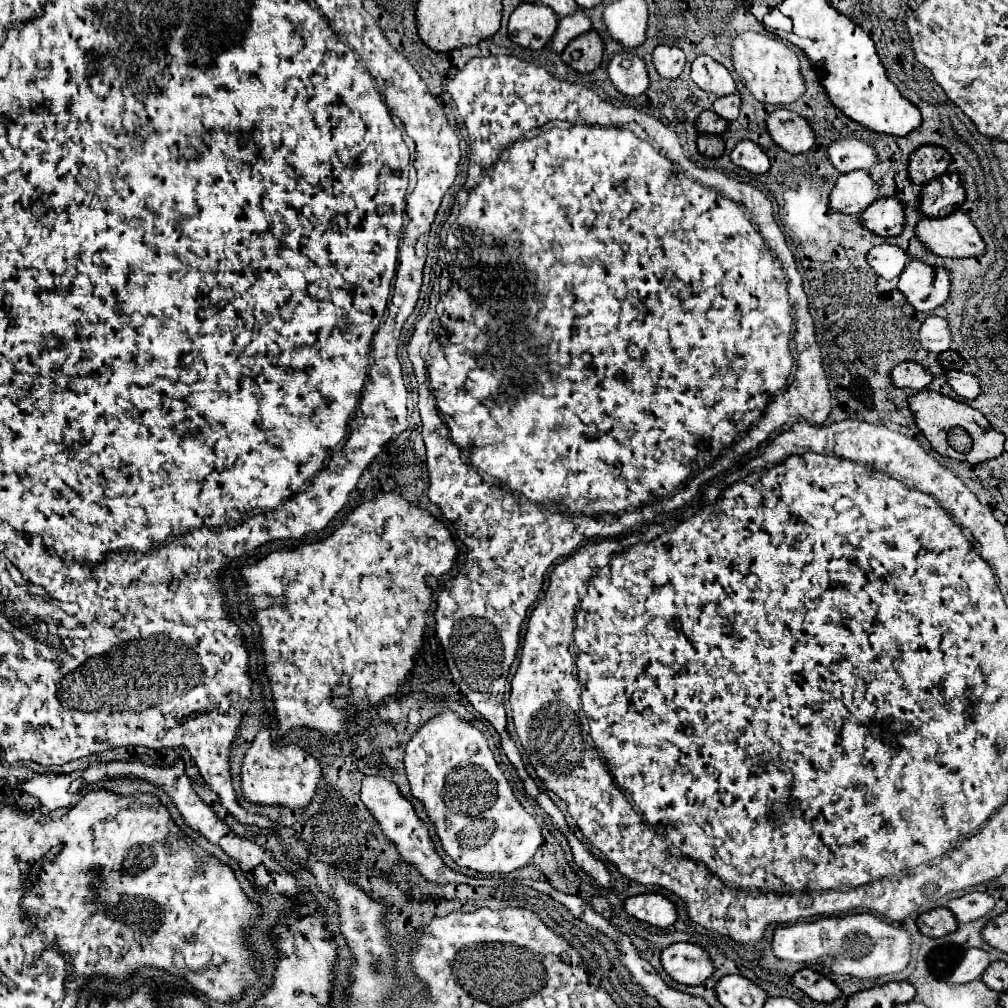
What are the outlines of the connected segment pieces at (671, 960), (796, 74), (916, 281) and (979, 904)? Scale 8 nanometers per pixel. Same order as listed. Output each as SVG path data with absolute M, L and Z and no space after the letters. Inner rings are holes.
M688 942L664 948L664 952L660 952L660 962L672 980L684 986L698 986L714 972L708 954L700 946Z
M742 32L740 36L736 36L732 40L732 62L734 62L734 70L736 74L740 76L742 84L750 90L750 94L758 100L758 102L764 102L764 104L780 104L780 106L786 106L794 100L798 100L802 94L804 94L804 80L802 80L802 74L800 74L800 62L796 58L796 54L782 42L776 40L776 36L768 34L768 32Z
M912 260L900 274L898 290L906 296L906 302L912 308L932 312L936 306L942 306L950 294L948 270Z
M970 892L960 898L954 898L946 906L958 922L972 922L986 916L994 908L994 898L984 892Z

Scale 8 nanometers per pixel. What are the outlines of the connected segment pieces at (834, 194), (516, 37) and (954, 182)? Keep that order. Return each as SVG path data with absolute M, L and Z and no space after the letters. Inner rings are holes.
M864 170L840 174L830 192L830 212L860 214L878 198L878 186Z
M522 2L510 16L508 34L510 40L520 44L522 48L540 50L544 48L558 26L558 16L552 12L552 8L544 4L526 4Z
M944 174L922 186L918 194L918 210L924 218L940 218L956 212L964 202L960 176Z

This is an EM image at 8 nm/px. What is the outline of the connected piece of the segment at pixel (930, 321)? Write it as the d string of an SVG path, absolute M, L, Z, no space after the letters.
M926 316L918 328L918 342L924 350L930 350L934 354L948 350L952 338L946 320L938 316Z

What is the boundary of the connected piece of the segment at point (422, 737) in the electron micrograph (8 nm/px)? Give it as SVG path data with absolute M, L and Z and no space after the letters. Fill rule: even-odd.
M442 712L434 716L408 742L404 768L410 782L410 794L424 804L444 852L458 866L484 874L508 874L532 860L536 848L542 844L540 826L514 798L506 776L498 768L494 754L490 752L484 734L478 728L460 720L454 712Z

